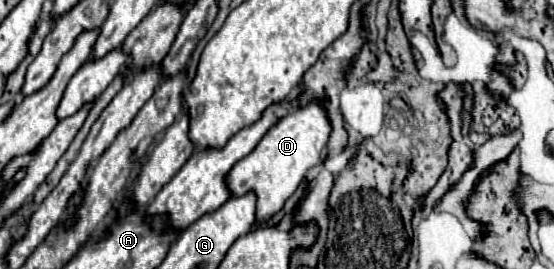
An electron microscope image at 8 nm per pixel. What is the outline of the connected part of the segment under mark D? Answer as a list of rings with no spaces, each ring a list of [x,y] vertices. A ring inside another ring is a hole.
[[[317,98],[311,100],[307,106],[295,108],[287,114],[277,126],[273,126],[257,148],[239,160],[227,176],[227,184],[233,196],[241,196],[249,190],[257,192],[257,222],[271,218],[279,212],[285,200],[297,190],[297,186],[305,180],[307,172],[319,164],[321,152],[327,146],[331,134],[331,122],[325,104]]]

